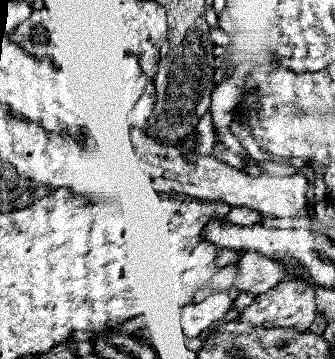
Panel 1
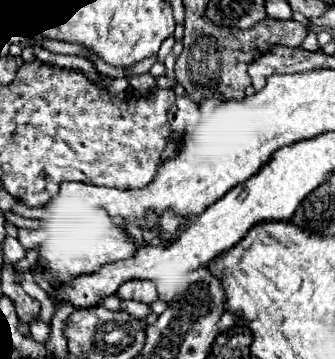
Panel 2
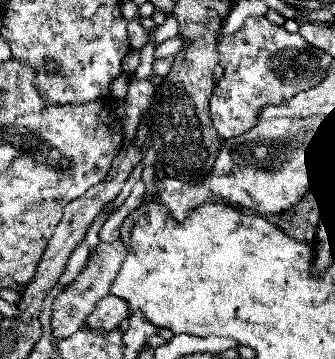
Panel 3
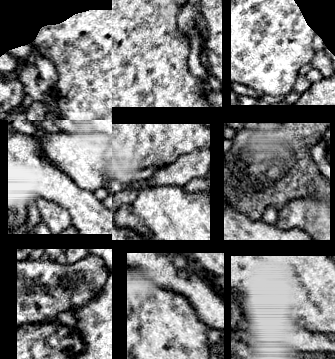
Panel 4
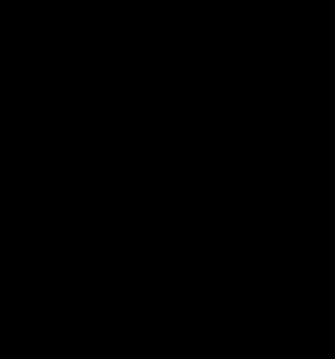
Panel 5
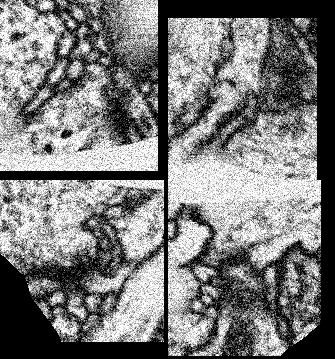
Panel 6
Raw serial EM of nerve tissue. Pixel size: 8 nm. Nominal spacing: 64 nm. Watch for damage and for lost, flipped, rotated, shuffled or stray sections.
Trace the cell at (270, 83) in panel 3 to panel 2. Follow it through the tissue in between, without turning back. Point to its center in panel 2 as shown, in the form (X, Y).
(288, 60)

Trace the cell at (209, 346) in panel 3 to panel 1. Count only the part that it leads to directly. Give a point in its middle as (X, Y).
(191, 318)

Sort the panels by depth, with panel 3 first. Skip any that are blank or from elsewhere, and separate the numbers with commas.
3, 1, 6, 4, 2

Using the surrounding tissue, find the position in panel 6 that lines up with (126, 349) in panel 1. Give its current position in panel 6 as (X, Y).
(296, 288)

